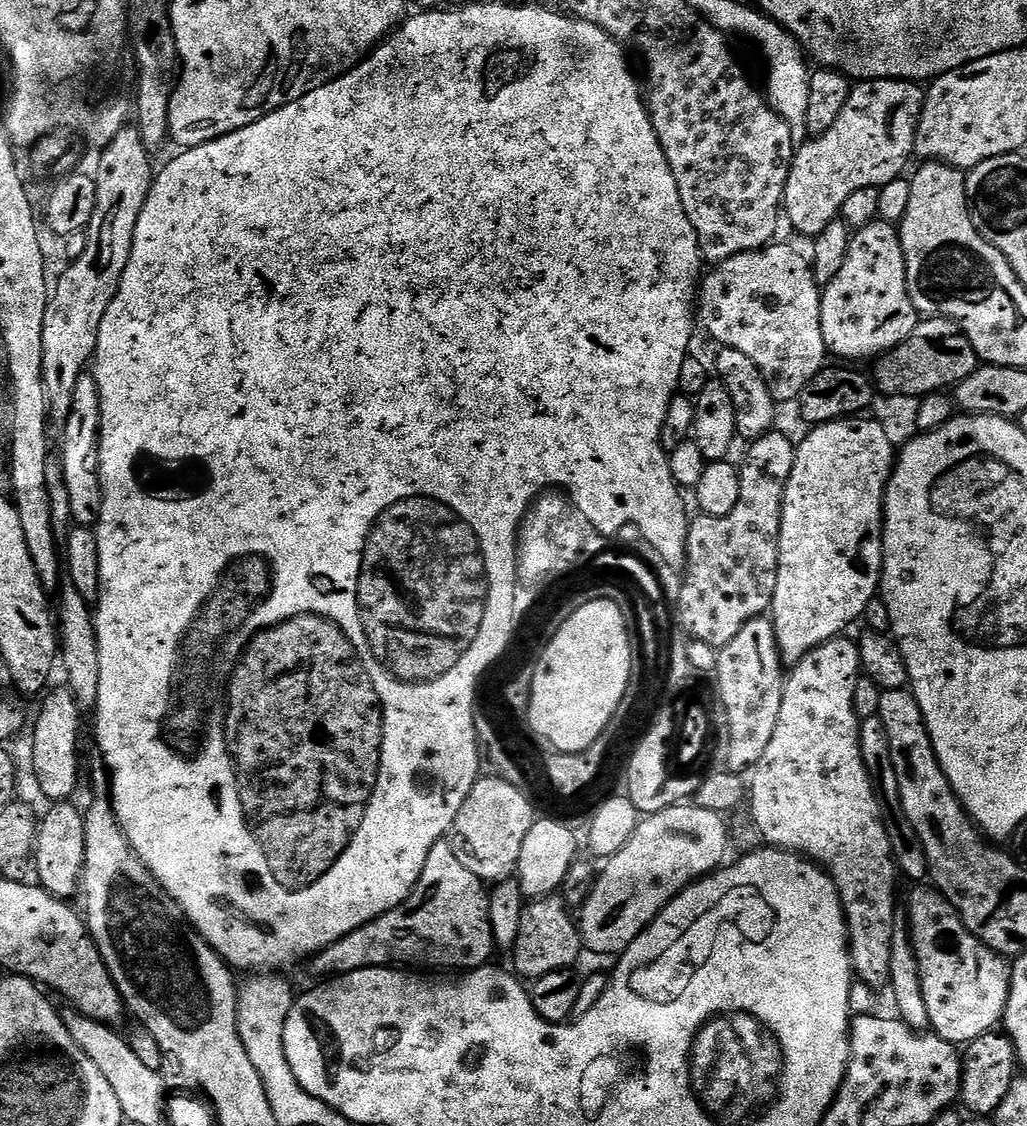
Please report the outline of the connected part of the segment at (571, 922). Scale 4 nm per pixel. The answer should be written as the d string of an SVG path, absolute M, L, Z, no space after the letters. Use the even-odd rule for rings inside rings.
M556 894L533 899L525 907L522 928L518 930L518 942L510 950L510 956L516 963L515 971L525 981L535 982L546 974L575 965L575 960L582 953L582 941L577 921L573 913L571 916L568 912L571 912L569 905Z

